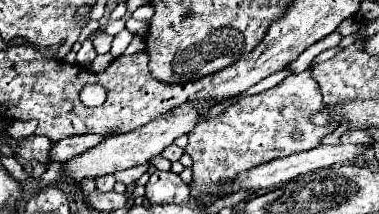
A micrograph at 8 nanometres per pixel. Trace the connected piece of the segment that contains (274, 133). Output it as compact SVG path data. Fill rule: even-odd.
M305 70L301 74L287 76L271 90L239 100L225 114L213 120L199 122L191 130L189 144L185 148L185 152L193 158L191 190L207 192L211 186L231 182L235 174L247 172L259 164L319 146L325 136L337 130L337 122L329 122L329 126L315 126L311 122L311 114L325 108L319 84L311 76L311 70Z

